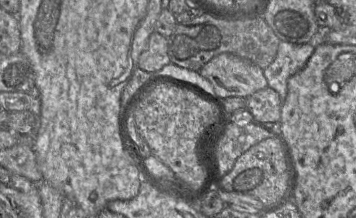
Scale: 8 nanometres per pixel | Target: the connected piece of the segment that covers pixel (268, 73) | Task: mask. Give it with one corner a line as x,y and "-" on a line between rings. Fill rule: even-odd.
280,41
274,61
263,70
268,87
280,96
281,107
287,96
288,79
304,68
314,50
315,46
310,43
293,44

